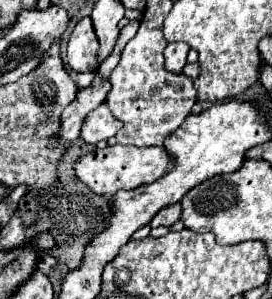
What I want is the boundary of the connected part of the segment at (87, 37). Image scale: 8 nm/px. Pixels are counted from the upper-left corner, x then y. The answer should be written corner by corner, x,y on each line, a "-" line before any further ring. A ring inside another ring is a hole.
82,18
74,32
70,34
68,42
68,66
74,72
96,72
100,62
98,62
98,38
94,34
92,18

